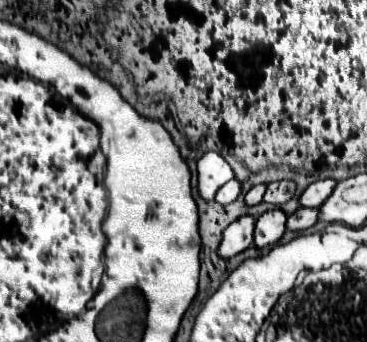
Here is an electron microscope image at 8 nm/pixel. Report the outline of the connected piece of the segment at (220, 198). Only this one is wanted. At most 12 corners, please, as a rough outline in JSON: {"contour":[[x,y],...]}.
{"contour":[[231,179],[215,193],[221,205],[235,201],[241,193],[241,183]]}

